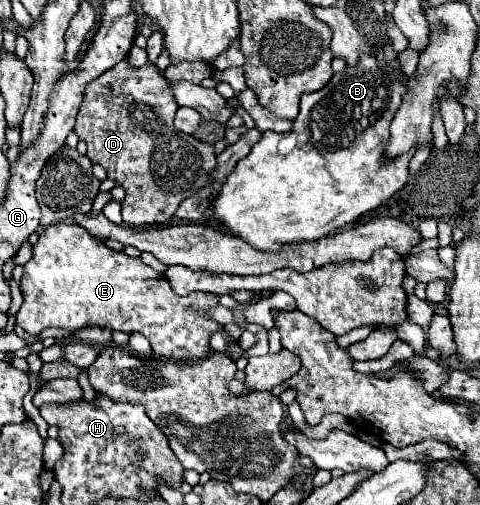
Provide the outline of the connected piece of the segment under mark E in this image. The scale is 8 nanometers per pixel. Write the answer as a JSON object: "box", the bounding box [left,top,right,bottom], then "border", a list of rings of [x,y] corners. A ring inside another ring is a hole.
{"box":[16,221,224,361],"border":[[[70,221],[40,231],[34,257],[24,265],[20,289],[24,303],[16,315],[16,323],[30,335],[40,335],[46,327],[110,327],[122,333],[138,331],[146,335],[156,355],[174,361],[198,361],[210,355],[210,335],[224,331],[224,327],[206,317],[206,313],[218,305],[216,295],[176,295],[166,277],[144,265],[142,259],[108,249],[84,227],[76,227]]]}

